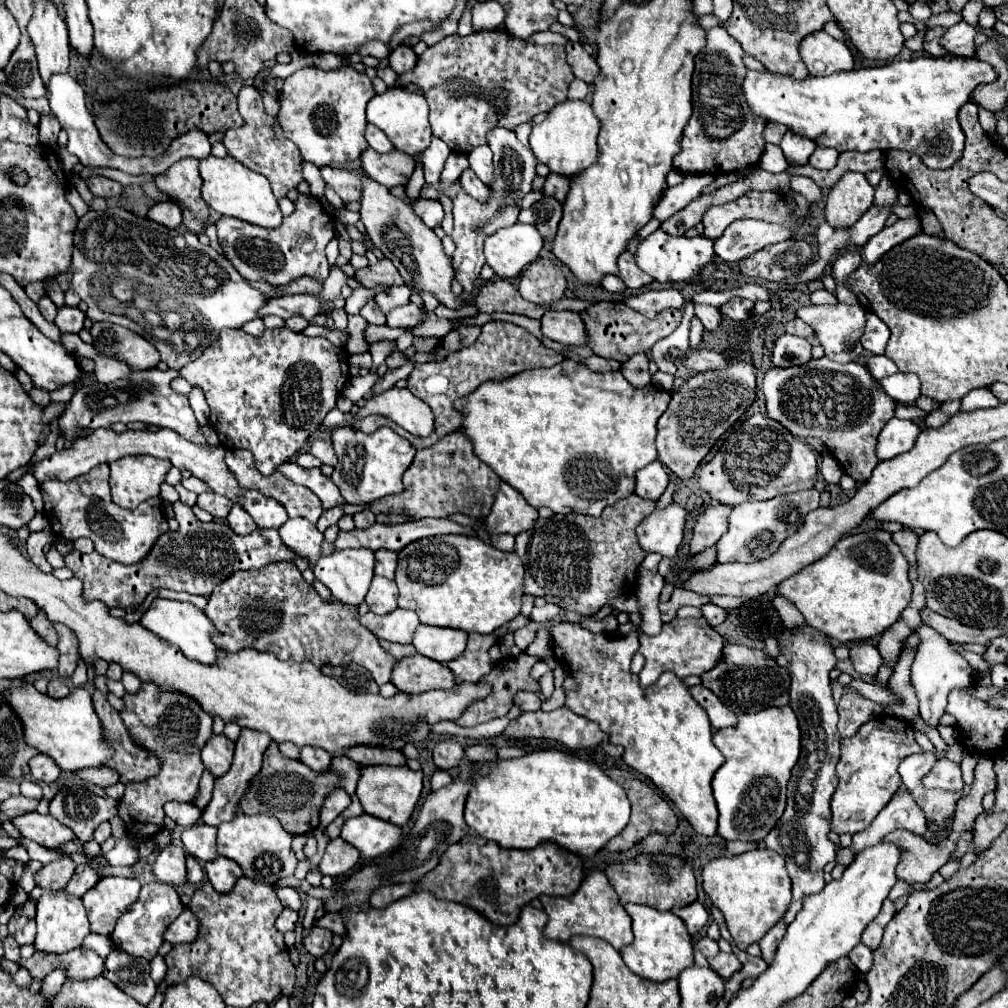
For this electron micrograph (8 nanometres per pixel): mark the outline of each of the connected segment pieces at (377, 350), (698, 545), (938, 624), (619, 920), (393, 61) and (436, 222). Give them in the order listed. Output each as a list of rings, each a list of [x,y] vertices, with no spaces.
[[[379,340],[379,342],[371,344],[371,348],[369,348],[369,352],[373,356],[373,368],[371,368],[371,372],[375,372],[377,366],[383,364],[395,350],[397,350],[397,346],[393,344],[393,340]]]
[[[715,504],[715,506],[709,506],[701,516],[697,516],[693,526],[693,538],[689,544],[691,554],[699,554],[705,548],[717,544],[717,540],[727,532],[729,514],[731,514],[731,506]]]
[[[929,608],[921,610],[921,618],[933,626],[939,634],[943,634],[949,642],[957,642],[957,644],[969,644],[969,642],[977,642],[977,644],[989,644],[993,638],[1003,634],[1003,628],[995,626],[995,628],[973,628],[973,626],[963,626],[957,620],[945,618],[941,614],[931,612]]]
[[[591,872],[579,890],[573,896],[541,896],[543,910],[547,912],[549,920],[545,926],[545,936],[559,942],[569,942],[573,936],[597,936],[607,940],[615,950],[633,942],[631,918],[625,908],[619,904],[617,892],[611,888],[607,876],[603,872]]]
[[[399,44],[391,54],[389,54],[389,66],[397,72],[397,76],[413,70],[417,64],[417,56],[415,52],[405,46],[405,44]]]
[[[417,200],[413,204],[413,210],[415,214],[429,226],[429,228],[435,228],[435,226],[441,226],[443,222],[443,206],[437,202],[437,200]]]

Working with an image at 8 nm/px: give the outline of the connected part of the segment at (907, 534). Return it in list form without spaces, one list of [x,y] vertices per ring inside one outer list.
[[[905,526],[903,530],[899,530],[899,532],[895,532],[895,534],[893,534],[893,540],[901,546],[901,550],[903,550],[905,558],[909,560],[909,564],[913,564],[913,562],[915,562],[915,548],[917,548],[917,540],[919,540],[919,536],[915,534],[915,528]]]

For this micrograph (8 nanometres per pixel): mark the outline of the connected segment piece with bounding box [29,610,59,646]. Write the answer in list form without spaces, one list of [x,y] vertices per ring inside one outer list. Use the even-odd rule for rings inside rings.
[[[39,610],[37,612],[37,616],[35,618],[31,618],[31,628],[49,644],[49,646],[57,646],[57,632],[55,632],[55,628],[53,628],[53,624],[47,620],[47,616],[45,616],[45,612],[43,610]]]

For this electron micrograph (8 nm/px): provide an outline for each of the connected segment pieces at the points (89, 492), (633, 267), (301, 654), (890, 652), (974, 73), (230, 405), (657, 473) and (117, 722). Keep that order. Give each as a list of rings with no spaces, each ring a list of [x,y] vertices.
[[[99,464],[85,476],[73,478],[69,482],[43,482],[41,494],[45,502],[45,516],[49,518],[57,536],[67,540],[77,540],[81,536],[91,538],[99,554],[121,564],[135,564],[143,560],[157,536],[167,532],[167,518],[163,514],[163,500],[159,496],[141,502],[135,510],[121,508],[111,500],[107,464]]]
[[[623,252],[619,256],[619,262],[617,264],[619,264],[619,276],[621,276],[621,280],[629,288],[637,290],[637,288],[643,288],[643,286],[647,286],[647,284],[653,282],[651,276],[643,274],[643,270],[635,264],[635,254],[633,252]]]
[[[291,562],[267,564],[267,568],[253,568],[251,572],[235,572],[231,578],[221,582],[213,590],[213,594],[209,596],[205,614],[213,622],[213,626],[219,630],[217,646],[223,648],[225,652],[239,652],[243,648],[255,648],[255,650],[267,652],[273,644],[271,638],[291,638],[291,658],[295,662],[313,662],[315,666],[321,666],[321,664],[343,666],[343,664],[355,662],[367,668],[379,686],[389,682],[393,664],[397,662],[391,654],[383,650],[383,646],[379,644],[379,638],[371,634],[371,630],[359,622],[357,606],[341,604],[335,598],[329,602],[321,600],[317,590],[309,582],[305,582],[297,566],[293,566]]]
[[[901,616],[891,628],[887,628],[887,632],[881,634],[881,640],[877,644],[883,660],[887,660],[889,664],[893,664],[901,652],[901,644],[913,634],[913,628],[905,622],[905,618]]]
[[[919,56],[913,60],[893,60],[891,64],[877,68],[837,72],[827,78],[807,76],[807,80],[797,80],[793,76],[777,76],[767,70],[763,72],[747,70],[747,76],[743,80],[743,94],[755,116],[761,116],[773,124],[783,124],[791,132],[811,138],[817,146],[829,146],[839,152],[847,150],[887,152],[891,148],[899,148],[917,154],[929,168],[943,170],[953,166],[963,154],[965,136],[957,120],[959,108],[969,100],[975,86],[993,80],[995,80],[993,68],[977,58]]]
[[[227,328],[221,332],[219,340],[215,340],[195,362],[187,364],[185,368],[181,368],[181,376],[193,384],[193,386],[199,386],[203,392],[205,392],[205,398],[207,398],[207,404],[211,408],[211,418],[209,418],[209,426],[219,434],[219,440],[225,448],[233,448],[233,450],[251,450],[253,452],[253,458],[255,458],[255,466],[259,468],[259,472],[263,476],[269,476],[275,472],[275,468],[287,460],[291,460],[307,442],[307,438],[321,426],[323,418],[327,416],[327,412],[335,406],[339,394],[343,392],[345,384],[349,382],[349,364],[347,364],[347,352],[345,348],[341,346],[333,346],[329,340],[325,338],[307,338],[303,334],[297,334],[289,328],[275,328],[275,330],[267,330],[263,336],[249,336],[247,332],[243,330],[233,330],[233,328]]]
[[[655,460],[651,464],[647,464],[647,468],[641,468],[637,472],[637,486],[635,486],[635,492],[643,498],[651,498],[651,500],[659,500],[659,496],[665,492],[667,488],[667,482],[669,482],[669,476],[667,476],[667,470],[665,466]]]
[[[103,676],[95,678],[95,688],[97,688],[95,694],[93,694],[95,710],[97,710],[97,714],[99,714],[101,722],[103,722],[103,728],[107,730],[107,738],[113,742],[113,746],[115,746],[115,750],[117,750],[117,754],[107,762],[107,766],[113,768],[113,770],[117,770],[117,772],[121,774],[121,782],[123,782],[123,784],[127,784],[127,782],[141,782],[141,780],[147,780],[147,778],[151,778],[151,776],[157,776],[157,774],[159,774],[159,768],[161,768],[159,756],[155,756],[155,752],[145,750],[145,748],[141,748],[139,744],[135,744],[135,740],[133,740],[131,734],[127,732],[123,720],[119,718],[119,712],[117,712],[117,710],[107,702],[107,698],[105,698],[107,686],[105,686],[105,678],[103,678]]]

